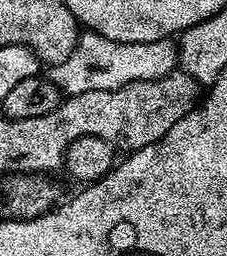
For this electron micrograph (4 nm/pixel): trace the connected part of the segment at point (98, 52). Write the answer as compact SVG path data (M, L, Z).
M86 30L78 36L76 47L61 64L50 66L47 76L68 96L84 91L117 90L127 83L159 79L178 68L177 46L172 38L152 40L151 43L119 43Z

